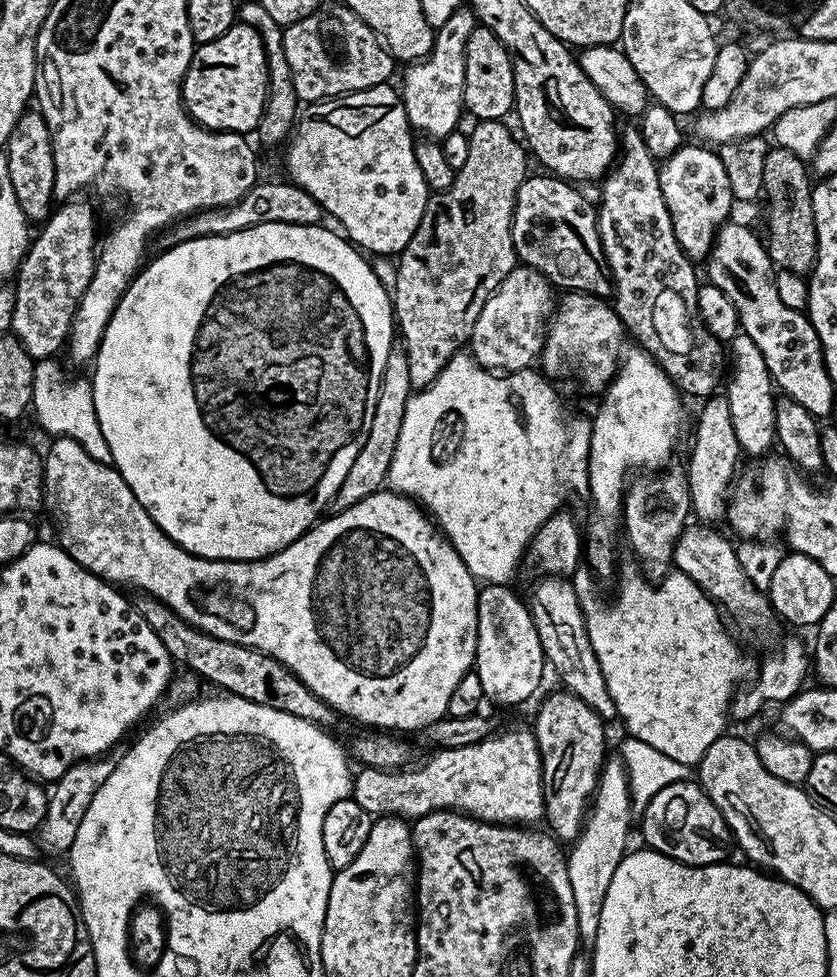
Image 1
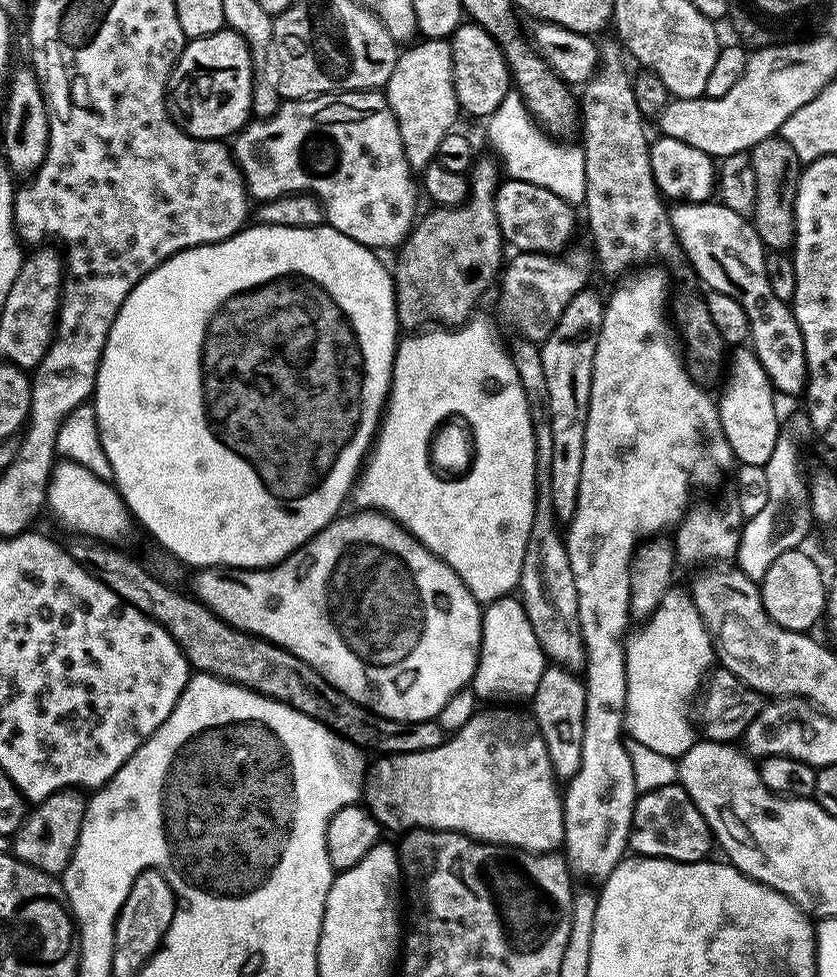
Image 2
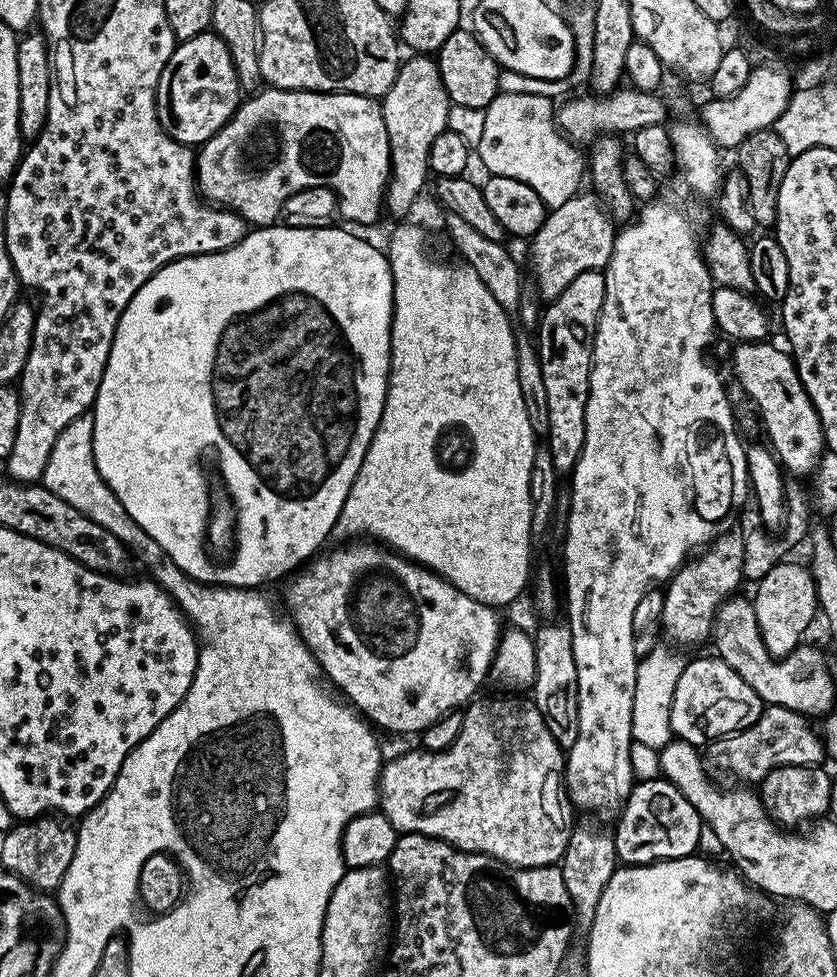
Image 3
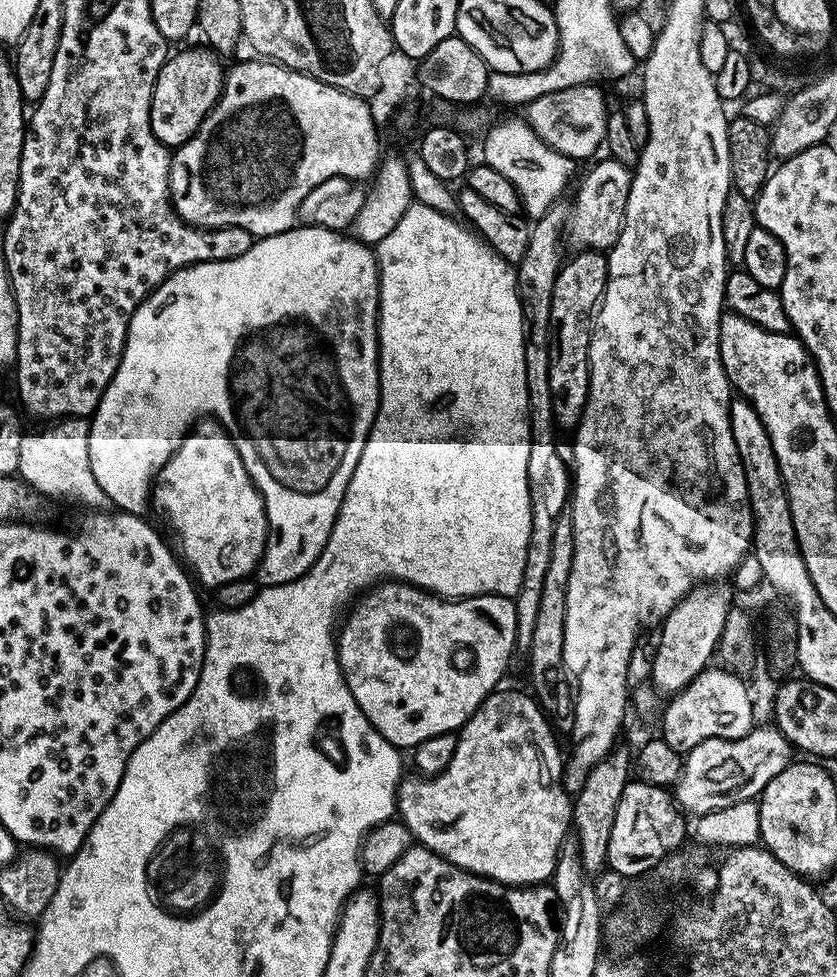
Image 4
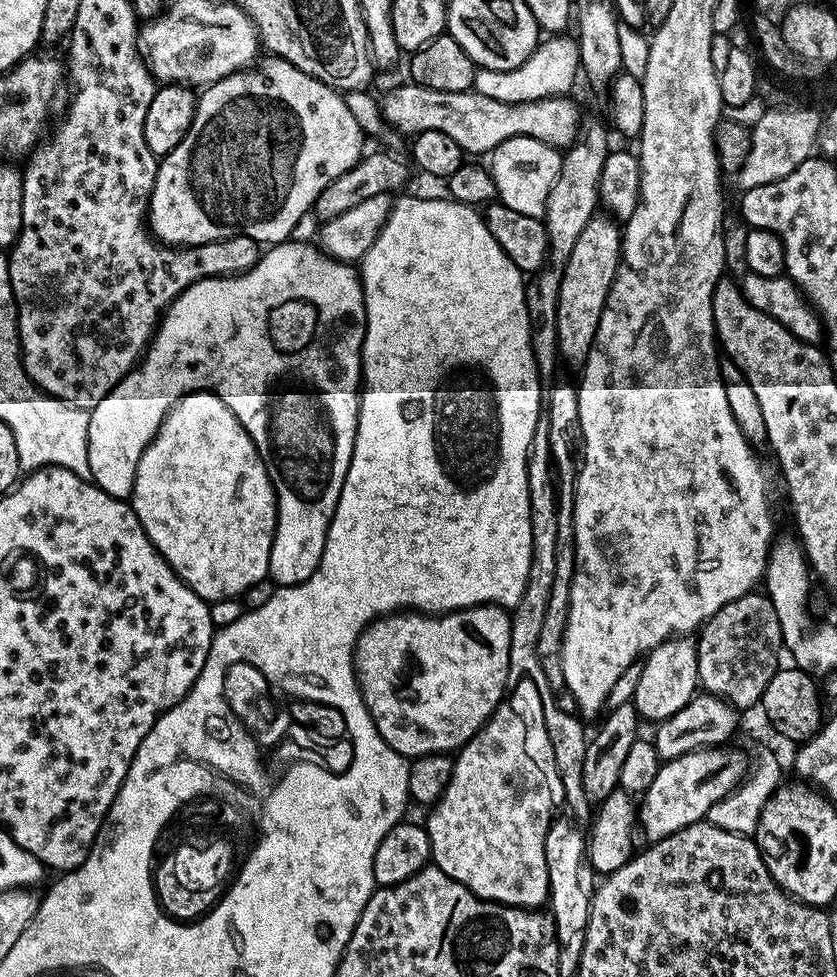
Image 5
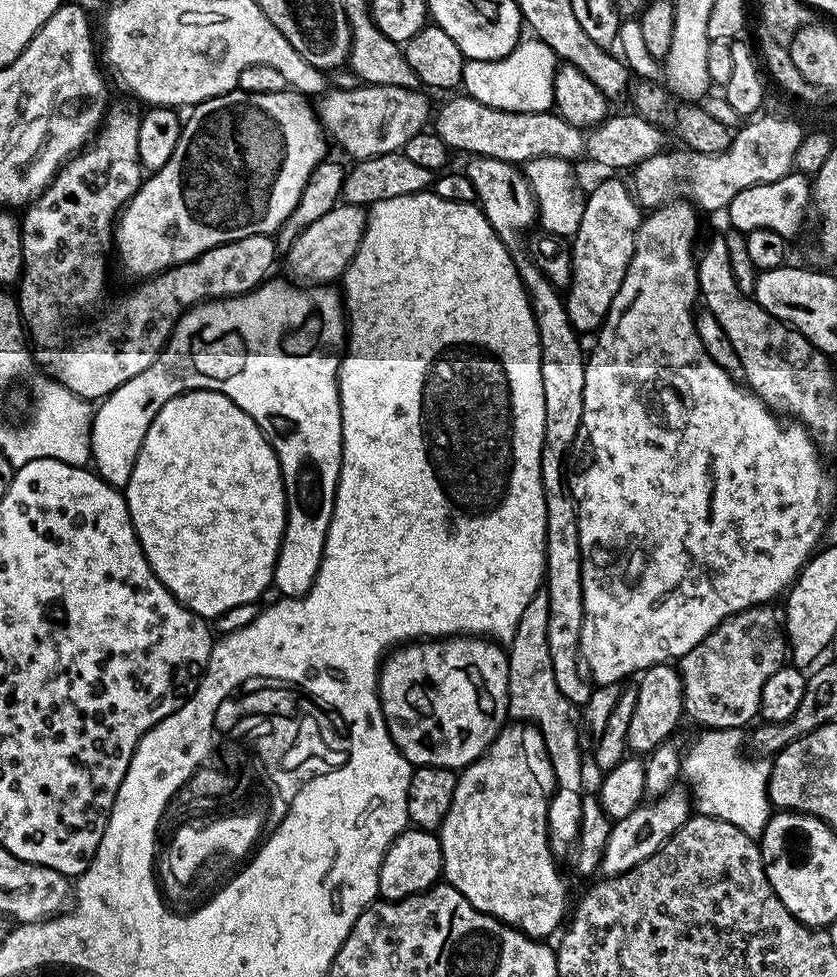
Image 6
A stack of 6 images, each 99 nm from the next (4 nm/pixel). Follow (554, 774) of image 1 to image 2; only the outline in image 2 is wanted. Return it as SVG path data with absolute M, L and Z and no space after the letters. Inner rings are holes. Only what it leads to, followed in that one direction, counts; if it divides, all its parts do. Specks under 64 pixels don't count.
M548 666L542 674L537 692L530 699L531 715L546 742L550 762L557 777L567 782L580 768L582 758L582 738L584 737L584 715L586 714L586 694L584 681L575 671L561 666Z

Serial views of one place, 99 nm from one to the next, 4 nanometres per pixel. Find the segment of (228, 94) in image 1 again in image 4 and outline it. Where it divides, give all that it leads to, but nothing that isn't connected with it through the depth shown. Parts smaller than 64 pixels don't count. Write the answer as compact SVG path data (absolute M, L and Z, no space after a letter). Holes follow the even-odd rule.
M207 47L188 48L185 52L169 55L160 67L156 85L152 91L150 126L156 139L170 150L175 150L196 133L206 114L220 100L224 88L225 69L215 52Z

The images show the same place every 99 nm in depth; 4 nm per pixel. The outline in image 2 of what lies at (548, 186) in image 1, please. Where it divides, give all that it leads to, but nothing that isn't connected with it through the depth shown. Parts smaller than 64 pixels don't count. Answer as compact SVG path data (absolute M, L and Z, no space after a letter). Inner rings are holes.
M511 178L501 183L500 189L496 192L496 213L498 214L498 226L504 235L505 245L511 246L516 252L546 252L549 254L560 250L563 244L572 240L572 227L576 224L576 216L573 205L563 200L550 190L542 186L532 185L530 182L518 181Z

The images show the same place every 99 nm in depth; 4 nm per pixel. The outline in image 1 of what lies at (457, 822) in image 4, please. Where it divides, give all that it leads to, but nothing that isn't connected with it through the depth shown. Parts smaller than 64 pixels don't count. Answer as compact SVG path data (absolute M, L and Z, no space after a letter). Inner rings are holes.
M512 728L509 732L493 734L484 740L461 748L441 748L425 764L409 766L403 770L361 767L355 773L351 799L362 806L374 818L419 818L441 810L455 810L487 820L489 824L516 826L523 822L528 826L545 819L544 814L544 772L540 769L540 747L535 731L528 728Z

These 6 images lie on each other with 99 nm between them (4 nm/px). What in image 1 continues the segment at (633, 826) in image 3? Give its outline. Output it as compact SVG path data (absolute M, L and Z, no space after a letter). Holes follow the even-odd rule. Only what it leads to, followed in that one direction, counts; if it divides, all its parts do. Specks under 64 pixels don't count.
M691 779L675 780L670 786L658 790L658 794L654 794L654 798L650 798L648 805L642 809L642 816L644 821L641 822L640 828L644 831L645 842L648 843L645 845L653 852L661 852L671 860L697 866L719 864L729 859L728 847L731 849L734 844L732 831L726 826L718 806L714 806L714 802L710 802L710 798L704 793L699 783Z

